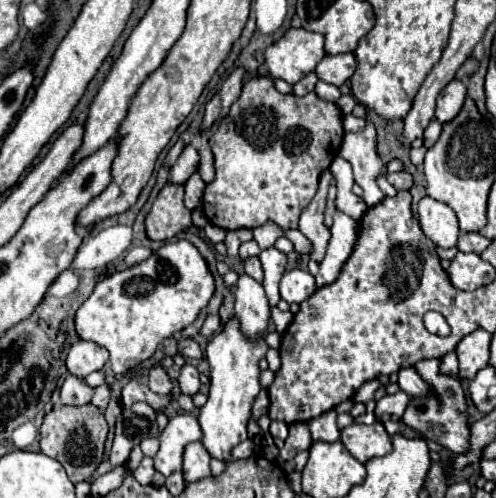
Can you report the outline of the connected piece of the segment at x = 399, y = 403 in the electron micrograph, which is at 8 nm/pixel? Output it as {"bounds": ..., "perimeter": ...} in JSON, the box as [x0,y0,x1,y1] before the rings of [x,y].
{"bounds":[375,391,409,423],"perimeter":[[[395,391],[391,395],[385,395],[377,401],[377,407],[375,407],[375,417],[377,421],[385,423],[385,421],[401,421],[403,417],[403,411],[407,409],[409,405],[409,395],[403,393],[403,391]]]}

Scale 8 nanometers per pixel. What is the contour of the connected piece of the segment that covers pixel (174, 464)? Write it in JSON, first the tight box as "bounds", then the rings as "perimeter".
{"bounds":[153,413,203,477],"perimeter":[[[181,413],[169,419],[167,427],[161,433],[161,447],[153,457],[155,469],[169,477],[173,471],[181,469],[183,449],[191,441],[199,441],[203,437],[197,417],[191,413]]]}

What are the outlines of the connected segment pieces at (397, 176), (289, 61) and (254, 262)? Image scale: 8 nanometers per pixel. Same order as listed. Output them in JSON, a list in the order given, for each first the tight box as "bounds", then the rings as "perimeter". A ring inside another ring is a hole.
[{"bounds":[387,171,413,191],"perimeter":[[[399,171],[399,173],[389,173],[387,181],[397,189],[397,191],[409,191],[413,187],[413,175],[407,171]]]},{"bounds":[265,29,325,85],"perimeter":[[[289,29],[265,51],[265,63],[275,79],[295,85],[325,57],[323,35],[301,29]]]},{"bounds":[243,257,263,283],"perimeter":[[[249,257],[243,265],[245,265],[245,273],[249,277],[253,277],[257,283],[263,283],[263,267],[261,267],[261,261],[257,257]]]}]

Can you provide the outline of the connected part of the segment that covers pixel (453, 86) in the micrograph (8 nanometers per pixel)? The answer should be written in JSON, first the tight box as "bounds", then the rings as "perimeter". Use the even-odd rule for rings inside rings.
{"bounds":[435,81,467,123],"perimeter":[[[451,81],[443,93],[439,93],[439,101],[437,101],[437,111],[435,111],[435,119],[439,123],[449,123],[457,117],[457,113],[461,111],[463,107],[463,101],[465,101],[465,95],[467,95],[467,89],[461,81]]]}

